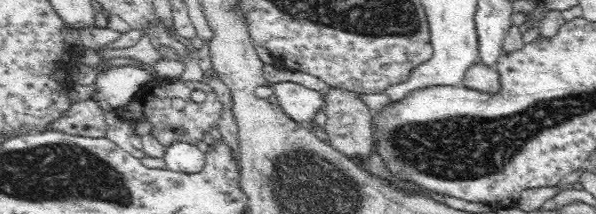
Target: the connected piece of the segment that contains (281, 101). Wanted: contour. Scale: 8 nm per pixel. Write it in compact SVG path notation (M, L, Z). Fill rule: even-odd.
M270 81L271 95L274 103L290 120L296 124L305 125L311 122L316 113L324 107L324 98L321 92L306 88L293 81Z

